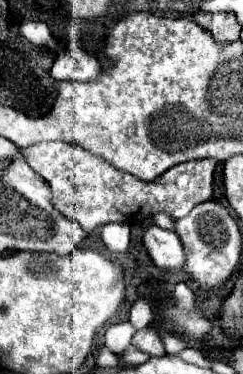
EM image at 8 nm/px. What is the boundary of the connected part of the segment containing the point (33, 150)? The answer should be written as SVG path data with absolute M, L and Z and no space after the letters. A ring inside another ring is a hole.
M42 142L20 148L24 160L34 172L38 172L52 190L52 204L68 220L78 222L88 234L98 226L110 222L136 224L154 214L168 214L172 218L184 218L194 206L212 198L214 160L190 160L166 170L152 182L134 178L128 172L116 170L106 160L86 152L84 148L68 142Z

